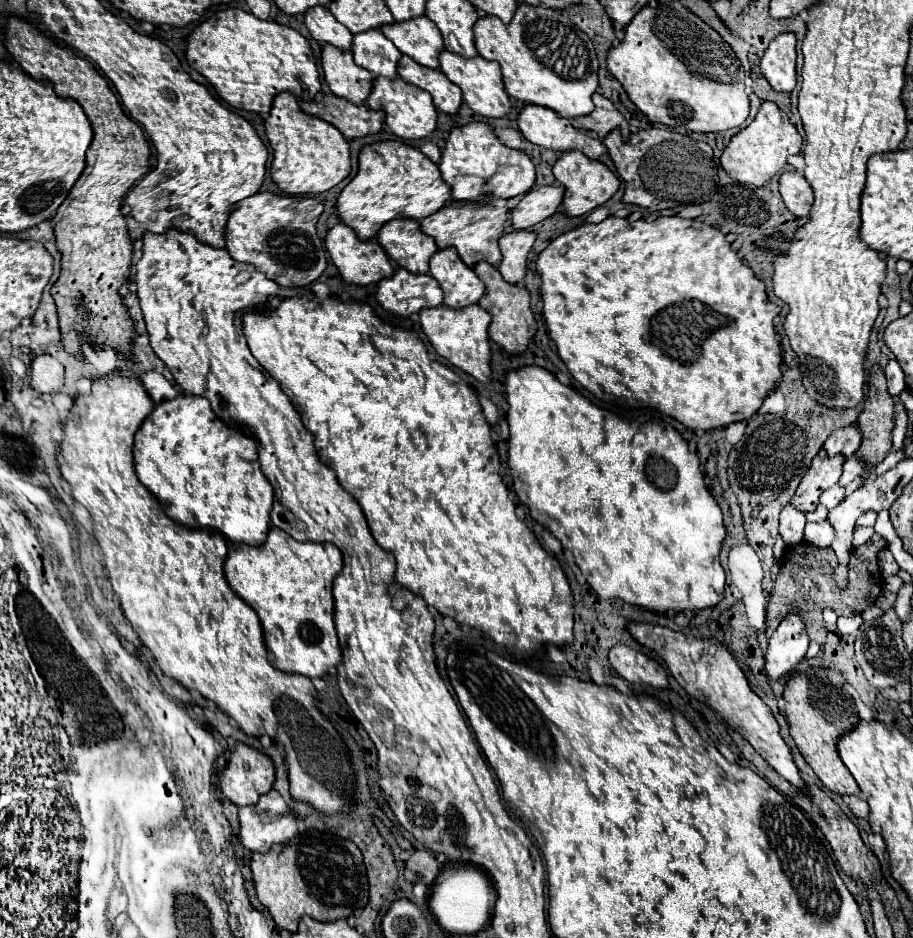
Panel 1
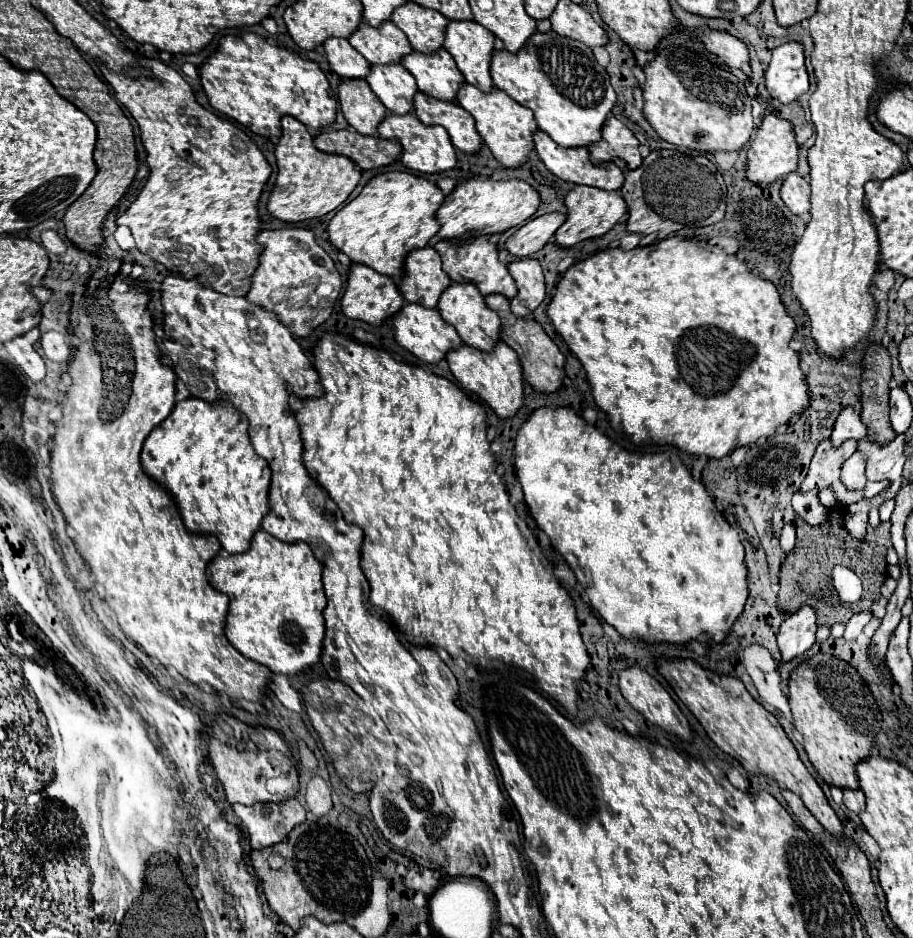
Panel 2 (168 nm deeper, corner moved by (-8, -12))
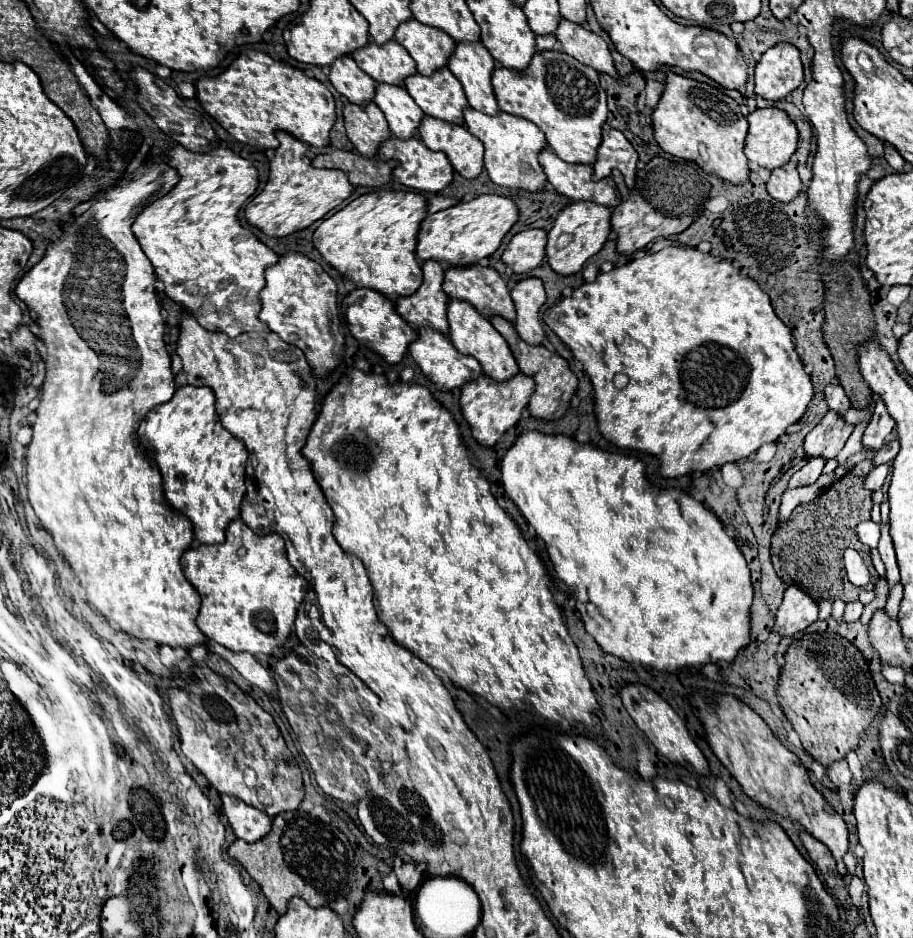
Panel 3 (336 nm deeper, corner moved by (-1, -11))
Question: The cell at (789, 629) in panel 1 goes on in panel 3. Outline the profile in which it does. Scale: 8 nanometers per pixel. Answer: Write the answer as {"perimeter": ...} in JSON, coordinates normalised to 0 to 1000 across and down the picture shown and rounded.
{"perimeter":[[[864,625],[853,646],[847,672],[855,680],[866,680],[880,674],[886,665],[890,665],[895,661],[895,655],[897,655],[895,642],[886,638],[877,627]]]}

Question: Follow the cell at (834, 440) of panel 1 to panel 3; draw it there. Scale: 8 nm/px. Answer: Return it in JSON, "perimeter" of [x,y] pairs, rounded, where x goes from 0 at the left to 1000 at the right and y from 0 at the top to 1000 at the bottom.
{"perimeter":[[[908,409],[904,414],[904,424],[908,431],[908,437],[917,439],[921,446],[926,443],[926,439],[932,435],[932,426],[930,422],[923,418],[923,414],[919,409]]]}

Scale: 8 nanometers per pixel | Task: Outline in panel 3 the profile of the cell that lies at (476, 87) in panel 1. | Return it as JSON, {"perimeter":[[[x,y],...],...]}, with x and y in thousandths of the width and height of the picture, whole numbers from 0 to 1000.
{"perimeter":[[[509,115],[507,117],[507,128],[512,139],[522,145],[529,156],[531,156],[531,179],[536,183],[536,190],[555,200],[575,200],[575,203],[595,203],[597,198],[597,183],[588,171],[590,162],[599,158],[595,141],[568,124],[560,124],[555,119],[544,119],[544,124],[533,124],[520,115]]]}

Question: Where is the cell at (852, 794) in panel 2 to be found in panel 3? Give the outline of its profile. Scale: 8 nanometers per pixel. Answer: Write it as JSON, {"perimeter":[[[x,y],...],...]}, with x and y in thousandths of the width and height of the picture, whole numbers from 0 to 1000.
{"perimeter":[[[921,810],[919,814],[910,814],[906,825],[908,825],[908,832],[912,834],[915,840],[923,840],[923,838],[932,836],[932,823],[930,823],[930,817],[926,810]]]}

